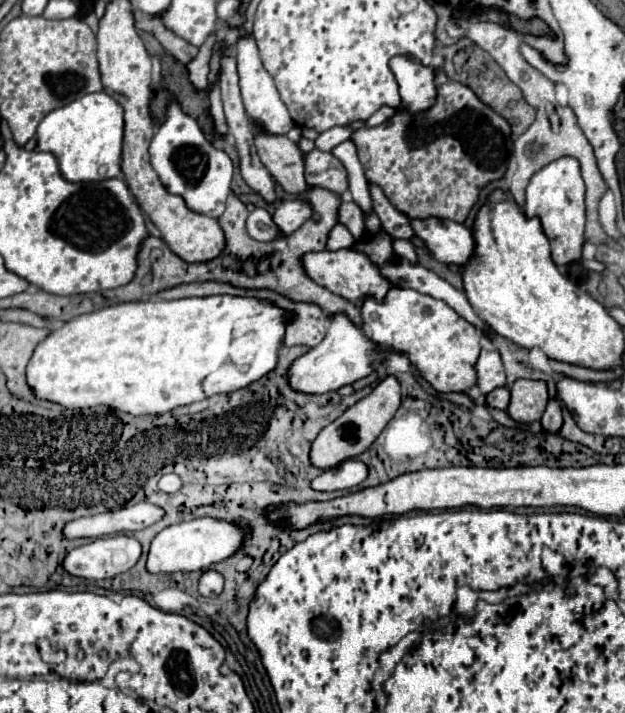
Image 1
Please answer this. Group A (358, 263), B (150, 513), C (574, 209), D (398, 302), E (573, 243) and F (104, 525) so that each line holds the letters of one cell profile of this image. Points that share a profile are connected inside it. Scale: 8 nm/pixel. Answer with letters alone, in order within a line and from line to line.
A
B F
C E
D

